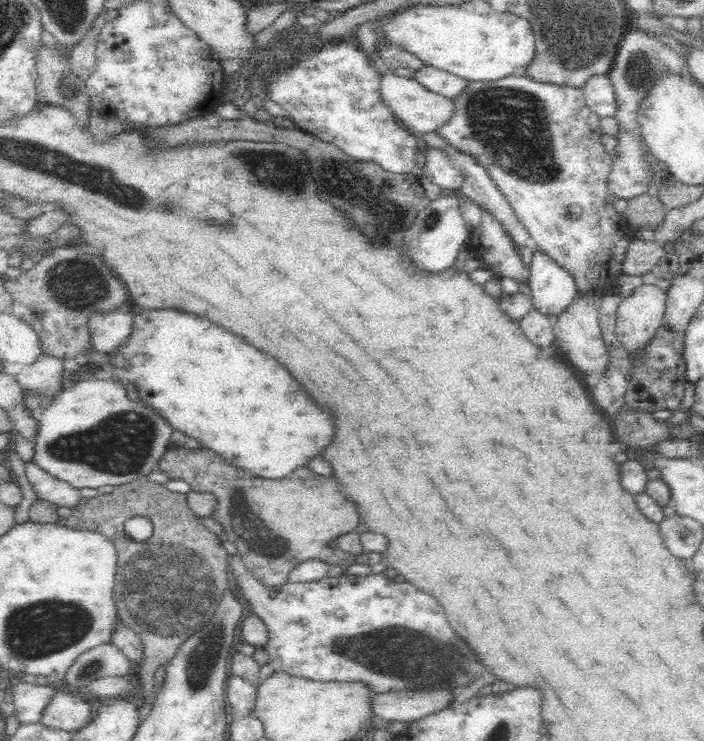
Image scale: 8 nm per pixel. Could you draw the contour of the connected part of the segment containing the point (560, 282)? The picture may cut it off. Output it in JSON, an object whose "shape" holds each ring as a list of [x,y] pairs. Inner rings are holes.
{"shape":[[[537,250],[531,261],[528,281],[533,308],[556,320],[577,297],[576,283],[570,274]]]}

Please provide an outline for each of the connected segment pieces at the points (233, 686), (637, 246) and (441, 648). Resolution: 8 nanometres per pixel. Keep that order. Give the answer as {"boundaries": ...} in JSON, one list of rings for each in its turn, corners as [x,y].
{"boundaries":[[[[231,675],[227,680],[225,691],[226,700],[232,707],[235,717],[248,717],[256,710],[258,686],[246,680]]],[[[649,237],[644,241],[636,239],[630,243],[623,264],[623,272],[630,274],[630,276],[648,274],[658,264],[659,260],[666,255],[667,252],[652,243]]],[[[238,555],[230,556],[228,568],[236,575],[239,588],[253,612],[267,624],[269,639],[264,648],[268,651],[269,663],[274,671],[312,680],[363,680],[378,693],[418,686],[426,680],[434,682],[436,676],[466,686],[466,674],[478,676],[482,672],[482,664],[450,628],[436,598],[418,592],[418,588],[408,584],[408,581],[398,583],[385,578],[382,573],[360,577],[347,574],[339,578],[326,576],[308,583],[286,582],[272,598],[268,596],[266,586],[257,582],[245,569]]]]}

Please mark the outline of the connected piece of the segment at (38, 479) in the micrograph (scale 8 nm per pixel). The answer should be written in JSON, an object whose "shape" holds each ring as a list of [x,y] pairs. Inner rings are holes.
{"shape":[[[34,462],[25,464],[26,477],[39,500],[56,504],[58,507],[74,507],[81,496],[80,490],[70,486],[38,467]]]}

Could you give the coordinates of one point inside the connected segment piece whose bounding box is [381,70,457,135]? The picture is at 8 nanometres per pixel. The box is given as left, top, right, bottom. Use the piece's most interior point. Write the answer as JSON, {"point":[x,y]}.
{"point":[421,110]}

